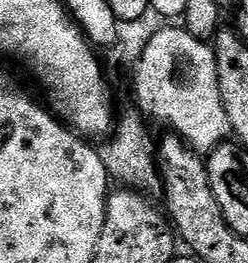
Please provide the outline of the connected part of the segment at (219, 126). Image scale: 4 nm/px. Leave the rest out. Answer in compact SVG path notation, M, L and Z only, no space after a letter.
M165 26L150 40L133 70L134 102L143 117L170 125L198 154L208 156L232 136L220 97L215 52L207 41L194 38L182 26Z

